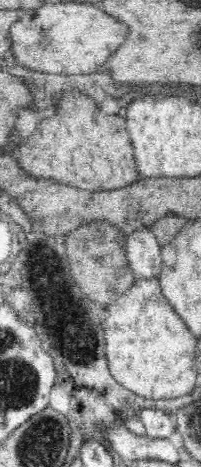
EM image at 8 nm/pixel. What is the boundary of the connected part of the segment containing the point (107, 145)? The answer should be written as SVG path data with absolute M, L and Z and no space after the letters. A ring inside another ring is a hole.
M66 89L55 101L52 115L42 119L18 147L19 164L24 170L36 177L52 177L86 190L123 188L140 179L124 115L106 115L96 101L80 89Z

